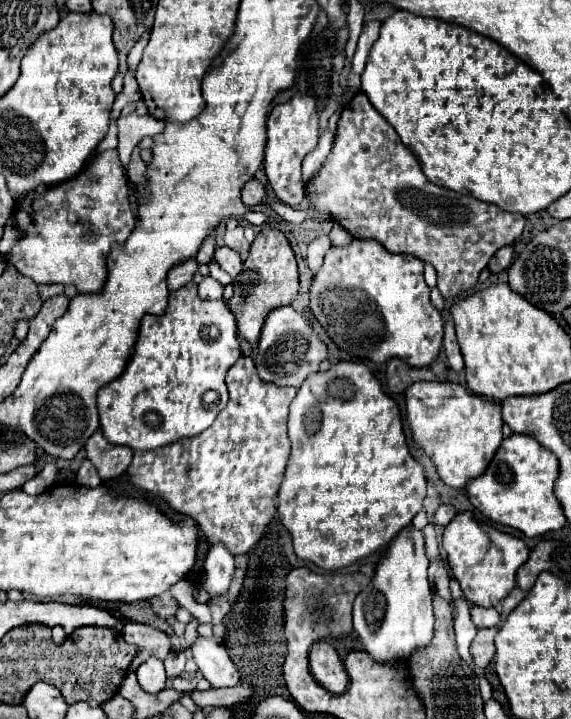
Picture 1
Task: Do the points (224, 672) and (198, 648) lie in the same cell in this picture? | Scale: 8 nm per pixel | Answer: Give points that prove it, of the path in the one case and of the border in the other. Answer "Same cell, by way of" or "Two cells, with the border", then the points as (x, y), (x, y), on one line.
Same cell, by way of (223, 673)

